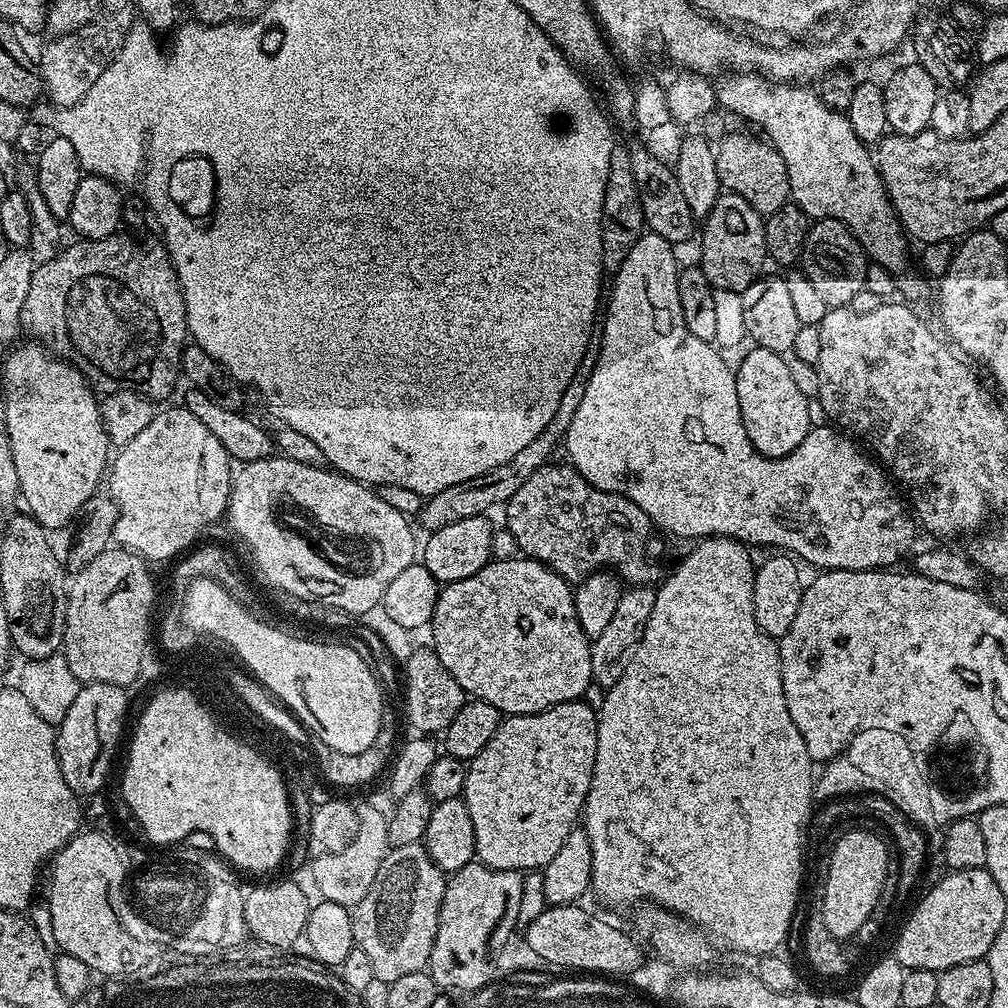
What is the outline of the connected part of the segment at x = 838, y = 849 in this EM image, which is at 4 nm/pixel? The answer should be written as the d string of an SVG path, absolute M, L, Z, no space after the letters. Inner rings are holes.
M848 830L840 835L835 837L836 845L828 856L828 877L824 880L818 915L826 922L826 930L830 930L834 939L848 942L871 916L877 915L883 883L890 871L890 848L885 837L872 830Z

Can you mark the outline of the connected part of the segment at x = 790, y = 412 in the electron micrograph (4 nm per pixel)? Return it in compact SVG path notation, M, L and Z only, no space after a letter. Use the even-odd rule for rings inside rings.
M749 347L749 352L734 368L736 373L736 397L742 410L742 422L750 442L758 454L773 460L790 454L806 438L814 426L812 412L808 409L809 397L798 390L790 375L790 366L781 353L765 348Z

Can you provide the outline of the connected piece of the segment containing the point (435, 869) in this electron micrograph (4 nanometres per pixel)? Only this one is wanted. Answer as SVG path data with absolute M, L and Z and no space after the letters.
M423 843L389 848L374 878L374 886L370 886L370 894L366 894L366 898L362 898L362 902L351 909L356 947L361 948L370 958L376 978L389 985L398 982L398 978L403 978L406 974L427 969L430 950L438 934L438 918L442 910L445 883L446 873L430 858Z

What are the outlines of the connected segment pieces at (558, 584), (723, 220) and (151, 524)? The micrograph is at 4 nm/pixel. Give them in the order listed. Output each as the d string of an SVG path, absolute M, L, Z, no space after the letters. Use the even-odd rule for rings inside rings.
M517 558L515 560L491 559L486 566L482 566L482 570L478 570L478 574L470 574L470 578L462 578L458 582L450 582L441 587L440 597L434 606L434 614L430 625L430 631L432 631L431 647L436 649L442 666L446 666L446 670L450 670L454 682L458 682L458 686L462 686L464 693L477 700L490 702L490 706L498 706L498 710L505 717L545 712L548 708L553 708L559 704L581 699L585 695L583 692L588 687L591 689L594 684L592 667L590 666L592 646L590 637L582 630L582 626L578 622L578 614L574 610L573 591L573 585L569 581L563 580L558 573L550 570L544 564L540 564L537 560L527 558Z
M725 191L714 202L710 214L703 217L704 233L699 233L700 260L698 266L706 274L713 289L721 288L731 292L745 292L765 271L768 260L766 238L764 237L765 217L750 206L741 196Z
M177 404L174 408L168 408L162 412L157 411L153 415L149 425L146 426L133 441L121 445L117 452L119 453L117 456L115 453L115 456L111 461L106 484L109 484L110 486L108 494L115 502L119 512L113 532L113 539L119 547L124 547L128 551L136 552L152 562L155 562L155 560L166 560L174 555L174 557L177 557L180 553L187 551L197 543L198 539L196 538L200 532L218 521L219 518L221 520L225 515L232 487L232 477L234 475L233 468L230 468L230 466L232 466L232 459L226 454L225 447L218 441L218 438L215 438L214 434L212 434L210 430L208 430L207 427L183 405Z

